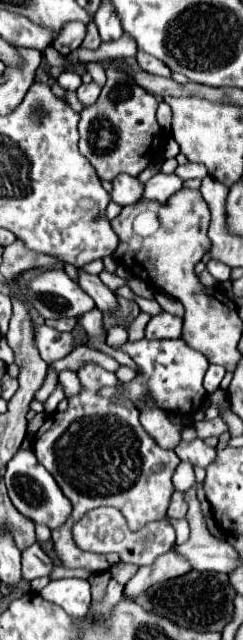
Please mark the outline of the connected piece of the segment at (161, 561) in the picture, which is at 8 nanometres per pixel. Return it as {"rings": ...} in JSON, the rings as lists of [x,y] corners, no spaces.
{"rings":[[[169,551],[165,555],[161,555],[157,561],[153,561],[147,567],[139,567],[139,571],[129,579],[129,583],[125,585],[125,599],[135,599],[137,595],[141,595],[141,591],[147,591],[149,587],[157,585],[157,583],[165,583],[169,579],[181,577],[189,571],[189,563],[177,555],[175,551]]]}

